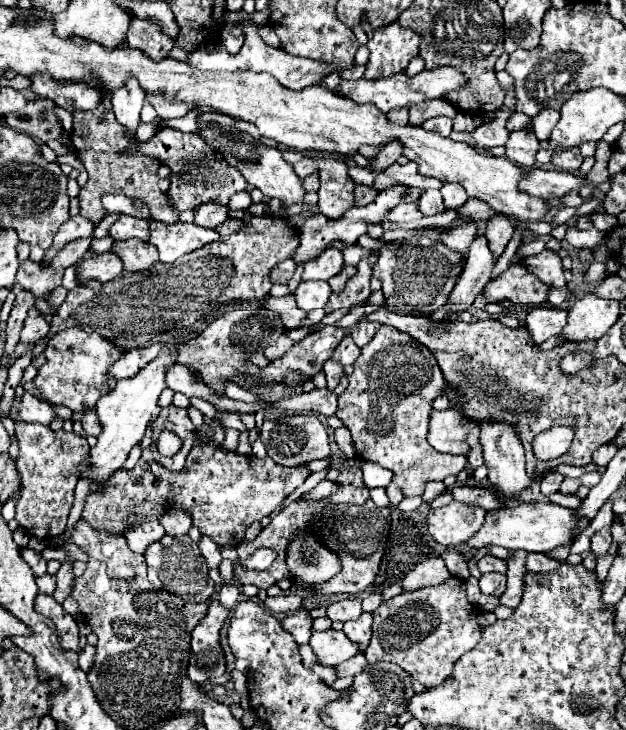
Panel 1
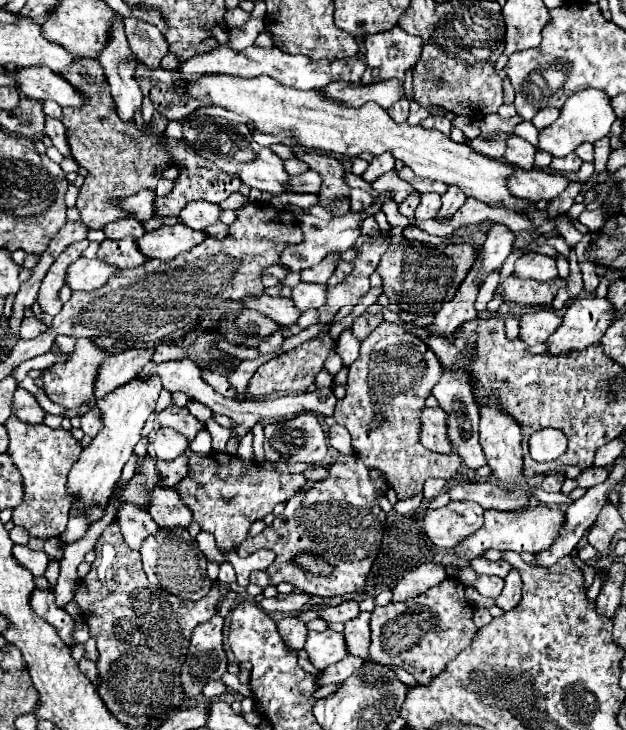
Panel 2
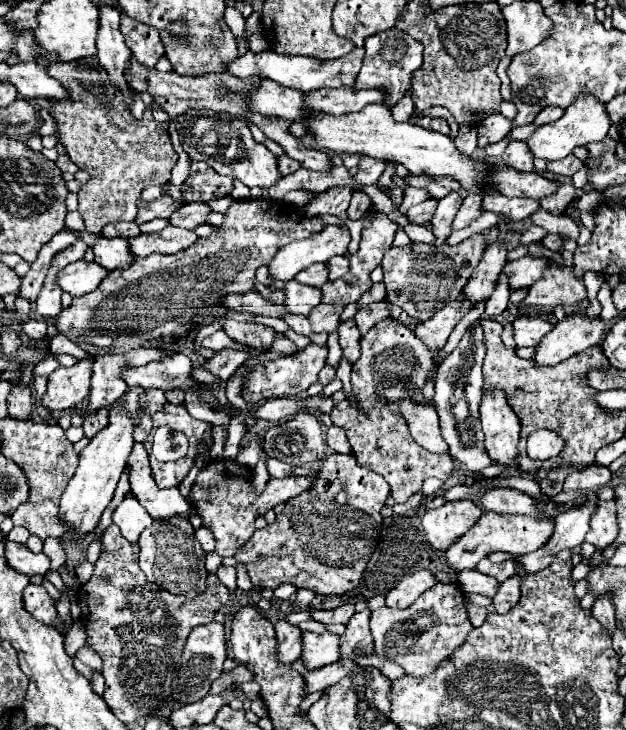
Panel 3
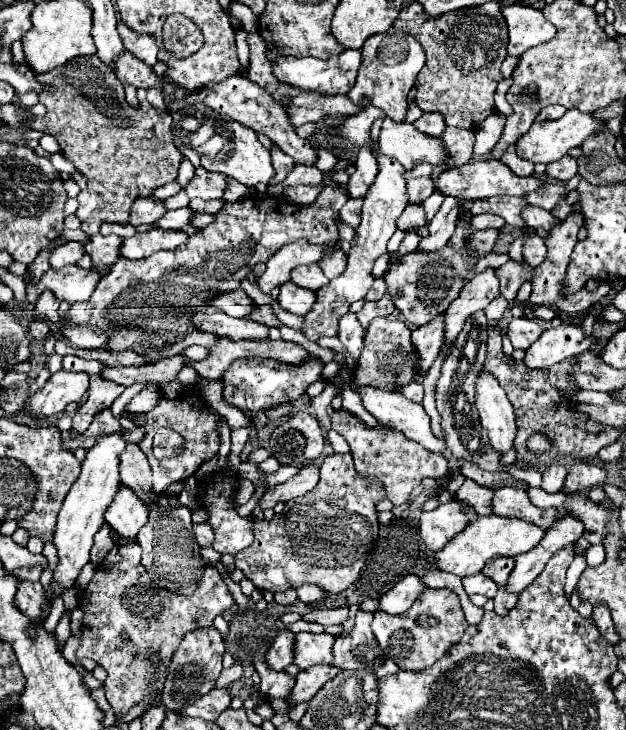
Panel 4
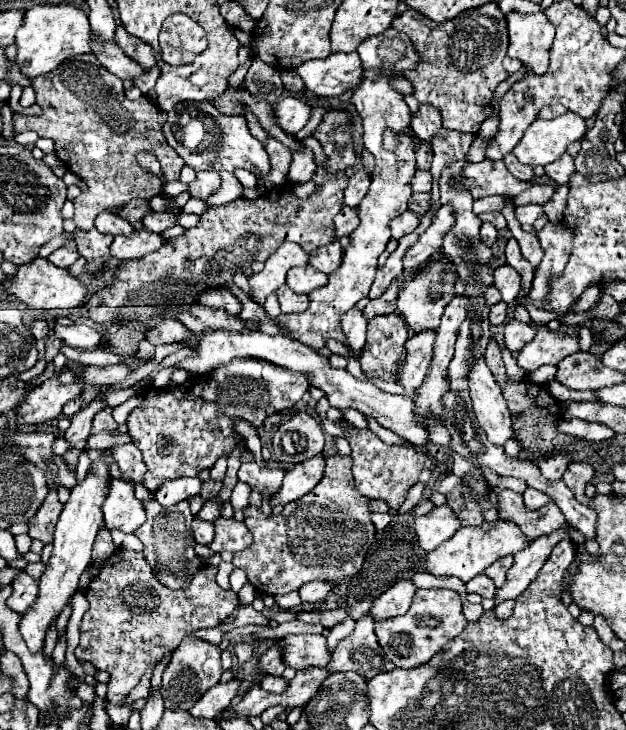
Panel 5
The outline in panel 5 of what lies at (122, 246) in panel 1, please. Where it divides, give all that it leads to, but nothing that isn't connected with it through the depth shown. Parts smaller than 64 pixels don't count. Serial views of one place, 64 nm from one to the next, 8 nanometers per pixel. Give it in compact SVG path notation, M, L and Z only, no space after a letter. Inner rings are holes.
M96 228L92 232L80 232L76 230L76 248L80 256L84 256L88 262L96 258L110 258L110 244L114 236L112 234L100 234Z

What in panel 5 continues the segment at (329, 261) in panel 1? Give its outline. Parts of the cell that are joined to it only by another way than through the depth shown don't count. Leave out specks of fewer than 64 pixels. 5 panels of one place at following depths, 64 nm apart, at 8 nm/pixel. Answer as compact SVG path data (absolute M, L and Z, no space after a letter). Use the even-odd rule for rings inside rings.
M300 266L300 268L292 268L288 272L286 282L294 292L312 292L312 290L324 286L328 282L328 276L324 276L320 270L312 268L312 266Z

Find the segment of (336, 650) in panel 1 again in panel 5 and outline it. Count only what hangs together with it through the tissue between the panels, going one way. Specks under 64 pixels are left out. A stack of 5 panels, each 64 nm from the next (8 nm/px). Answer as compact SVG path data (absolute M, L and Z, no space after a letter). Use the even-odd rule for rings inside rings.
M290 634L280 642L284 644L284 662L296 670L308 666L326 666L330 660L326 636Z

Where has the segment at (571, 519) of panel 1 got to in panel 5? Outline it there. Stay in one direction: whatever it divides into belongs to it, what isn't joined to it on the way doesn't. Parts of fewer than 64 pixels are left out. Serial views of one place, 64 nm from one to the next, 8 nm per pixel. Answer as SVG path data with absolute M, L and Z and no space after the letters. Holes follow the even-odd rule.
M496 520L496 522L482 522L478 526L464 526L460 528L448 542L440 544L440 548L428 552L428 572L436 576L456 576L462 582L482 574L492 562L498 558L504 558L508 554L516 554L524 550L530 544L530 540L524 536L518 524L512 524L508 520Z

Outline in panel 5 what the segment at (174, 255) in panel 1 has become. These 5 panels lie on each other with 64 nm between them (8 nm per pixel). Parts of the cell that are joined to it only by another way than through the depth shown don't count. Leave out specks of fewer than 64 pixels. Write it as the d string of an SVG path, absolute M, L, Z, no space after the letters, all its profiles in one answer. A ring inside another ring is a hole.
M146 228L134 230L132 236L116 236L112 242L112 256L118 260L130 260L140 258L150 252L156 252L162 248L168 240L162 234L150 232Z

